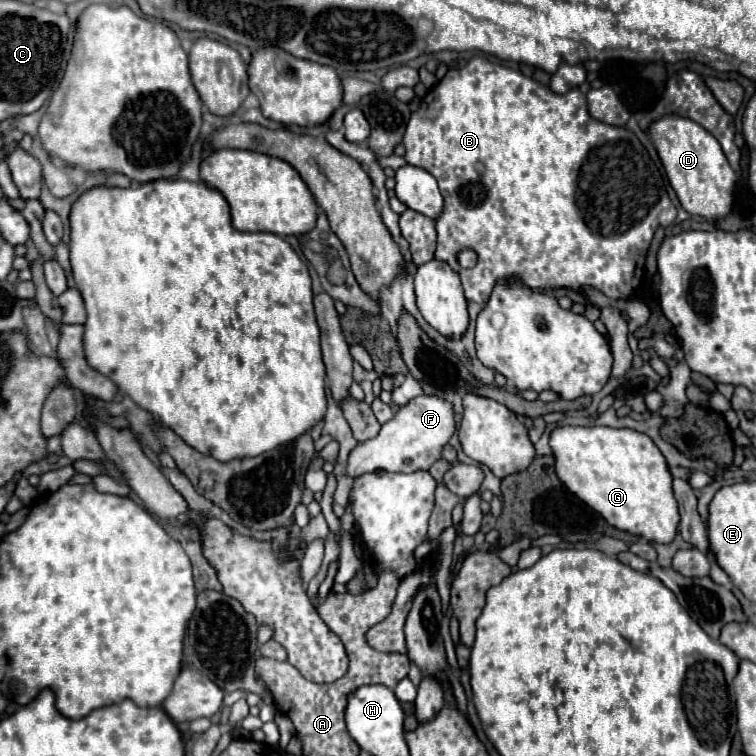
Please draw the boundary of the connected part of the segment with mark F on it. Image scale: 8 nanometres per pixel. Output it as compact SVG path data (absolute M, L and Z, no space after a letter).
M420 395L412 399L408 405L404 405L394 419L382 425L380 433L364 443L358 443L346 463L346 475L350 477L360 477L366 473L374 473L378 469L384 471L418 471L418 469L428 469L434 461L440 459L442 447L448 443L456 429L454 423L454 411L452 405L446 399L440 397L430 397L430 395Z

